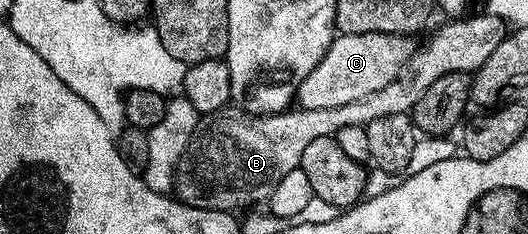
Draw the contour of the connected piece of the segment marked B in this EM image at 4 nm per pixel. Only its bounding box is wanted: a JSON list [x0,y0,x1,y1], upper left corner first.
[176,16,507,211]

